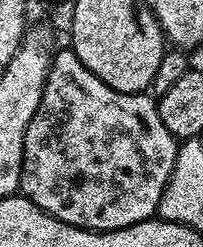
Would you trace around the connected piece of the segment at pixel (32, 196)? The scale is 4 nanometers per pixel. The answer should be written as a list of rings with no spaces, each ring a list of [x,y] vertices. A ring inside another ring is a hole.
[[[65,49],[65,51],[59,52],[58,55],[56,52],[52,56],[49,65],[49,76],[43,89],[43,97],[39,101],[39,109],[35,113],[35,117],[31,117],[31,125],[27,125],[19,191],[32,203],[39,205],[39,209],[43,209],[49,215],[54,215],[56,219],[64,223],[70,223],[88,231],[123,229],[141,223],[145,219],[150,219],[156,214],[158,203],[162,199],[163,189],[170,179],[174,163],[177,160],[178,146],[178,140],[163,123],[163,119],[158,113],[157,102],[150,94],[138,92],[136,95],[132,95],[131,93],[111,89],[103,81],[99,81],[99,77],[95,77],[95,73],[91,73],[91,69],[87,69],[83,65],[83,61],[79,61],[79,57],[72,49]]]

